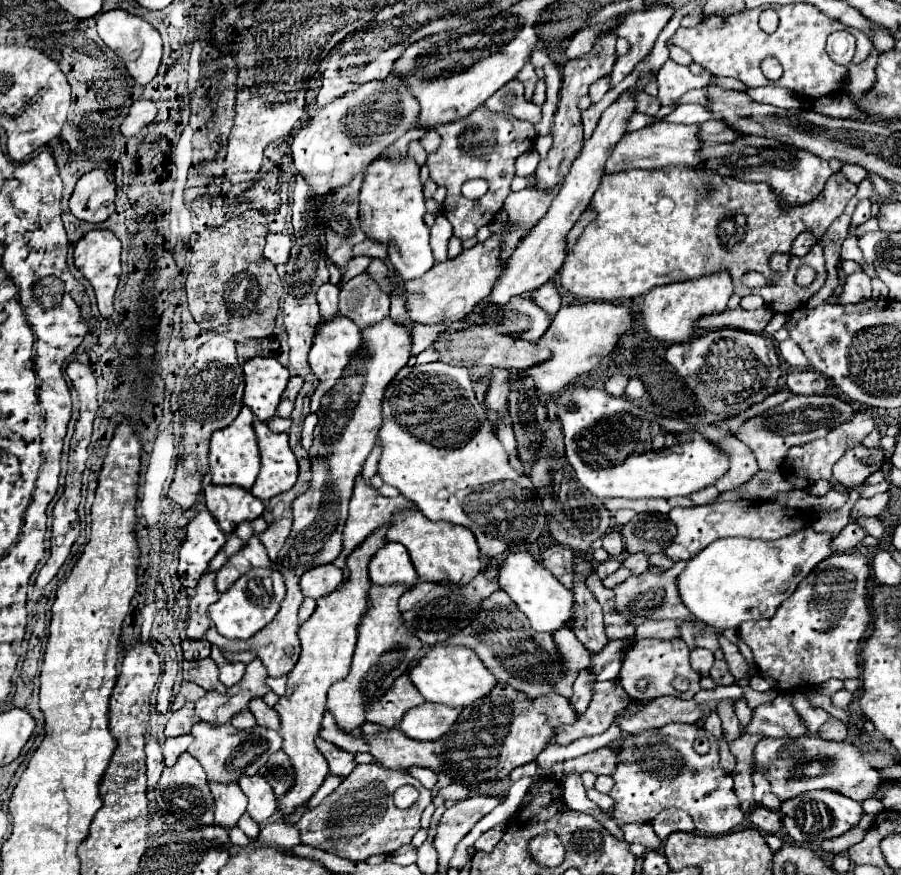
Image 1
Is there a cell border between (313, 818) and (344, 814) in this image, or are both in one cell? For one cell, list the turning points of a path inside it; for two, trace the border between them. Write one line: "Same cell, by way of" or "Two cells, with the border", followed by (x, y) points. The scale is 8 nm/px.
Same cell, by way of (328, 824)

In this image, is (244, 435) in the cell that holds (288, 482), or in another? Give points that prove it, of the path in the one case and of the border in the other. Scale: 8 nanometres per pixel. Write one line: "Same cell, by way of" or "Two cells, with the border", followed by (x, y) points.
Two cells, with the border (250, 490), (254, 486), (254, 483), (258, 478), (261, 467), (260, 452), (256, 432), (254, 431), (253, 426), (255, 418)

